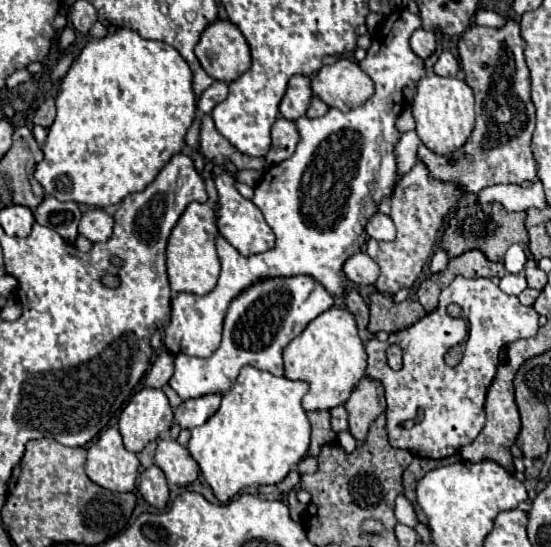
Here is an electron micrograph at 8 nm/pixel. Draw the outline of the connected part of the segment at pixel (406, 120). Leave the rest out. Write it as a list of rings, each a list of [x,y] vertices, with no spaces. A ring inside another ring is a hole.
[[[407,108],[407,110],[403,110],[403,112],[401,112],[401,116],[397,118],[397,128],[399,128],[399,132],[415,130],[415,120],[413,120],[413,116],[411,116],[411,110],[409,110],[409,108]]]

